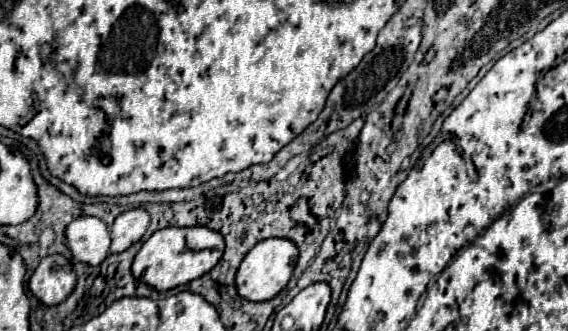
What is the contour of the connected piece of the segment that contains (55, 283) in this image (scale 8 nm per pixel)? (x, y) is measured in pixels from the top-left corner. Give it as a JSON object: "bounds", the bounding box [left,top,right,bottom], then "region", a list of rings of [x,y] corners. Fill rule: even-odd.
{"bounds":[29,254,77,306],"region":[[[53,254],[45,256],[37,266],[29,280],[29,290],[43,304],[55,306],[61,304],[61,300],[65,300],[73,292],[75,282],[77,274],[71,262],[61,254]]]}

